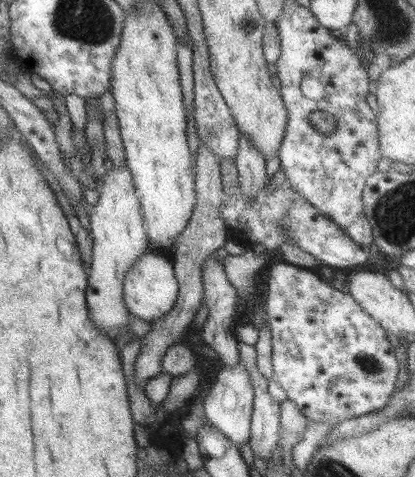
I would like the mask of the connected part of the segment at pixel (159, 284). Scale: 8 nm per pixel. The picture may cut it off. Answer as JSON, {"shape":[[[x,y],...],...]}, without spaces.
{"shape":[[[151,248],[145,251],[145,254],[125,274],[124,299],[127,310],[150,324],[169,314],[176,303],[178,290],[172,256],[160,250]]]}

